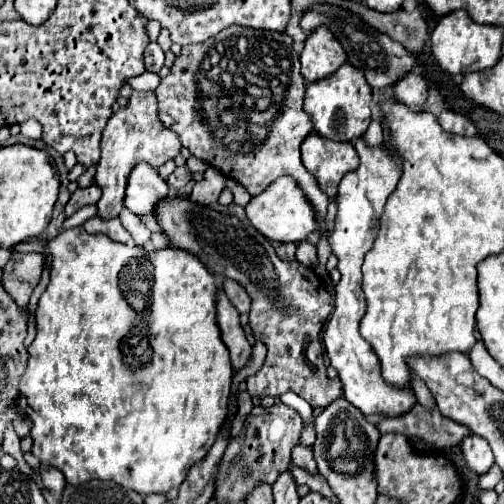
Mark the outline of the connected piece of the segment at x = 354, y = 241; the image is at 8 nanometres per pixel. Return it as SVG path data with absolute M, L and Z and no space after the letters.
M356 139L354 149L360 155L360 167L342 179L336 195L338 215L330 247L338 257L338 271L342 273L342 279L336 285L334 313L324 327L324 347L330 365L338 371L338 377L344 387L344 399L348 403L358 407L364 415L380 413L384 417L398 417L402 413L408 413L416 405L416 395L414 391L404 391L402 387L388 387L388 383L384 383L384 377L380 375L380 361L376 359L372 347L368 347L368 343L364 343L360 335L360 319L364 317L362 261L376 239L380 227L378 221L384 211L386 199L400 179L400 163L386 147L370 149L364 139Z

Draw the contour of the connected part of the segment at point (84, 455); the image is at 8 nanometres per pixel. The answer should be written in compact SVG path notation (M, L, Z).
M72 227L62 231L50 241L26 241L15 245L11 252L36 252L52 255L52 273L46 291L42 293L36 309L36 329L38 335L34 343L28 347L28 367L20 379L20 397L16 407L24 417L32 421L32 439L34 447L32 453L42 463L52 463L60 469L68 483L84 483L88 479L104 479L116 481L122 487L128 487L140 495L150 493L168 493L172 487L180 487L186 479L190 467L200 461L208 447L212 447L216 433L220 431L220 423L226 419L228 413L228 395L230 395L230 381L234 369L230 365L228 349L220 337L220 327L216 323L216 281L208 273L208 269L188 251L182 249L160 249L160 251L146 251L142 247L130 247L124 243L116 243L106 235L88 233L84 227Z

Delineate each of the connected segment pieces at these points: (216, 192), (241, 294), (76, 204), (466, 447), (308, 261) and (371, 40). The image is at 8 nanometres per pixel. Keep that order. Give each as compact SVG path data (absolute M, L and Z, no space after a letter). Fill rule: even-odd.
M208 167L204 171L204 179L198 181L190 193L190 201L198 203L198 205L212 205L218 201L222 189L224 189L224 181L226 177L220 175L220 171Z
M224 279L222 289L226 291L230 303L238 309L238 313L248 313L248 311L250 311L250 297L248 297L248 293L244 291L242 285L232 283L232 279Z
M92 185L92 187L86 187L86 189L76 189L70 195L70 201L66 203L66 209L64 211L68 215L72 215L80 207L84 207L84 205L94 205L98 199L100 199L100 187L98 185Z
M468 435L462 441L462 455L466 461L466 471L472 475L484 475L494 465L494 455L486 439L478 435Z
M302 241L302 243L298 245L296 259L298 259L300 263L304 263L306 267L316 267L316 263L318 263L318 259L316 259L316 247L314 247L312 243L308 243L308 241Z
M316 5L308 13L304 13L300 19L300 27L304 31L314 31L314 27L322 27L322 25L326 25L336 35L336 39L342 43L348 55L348 63L364 73L370 87L392 89L392 85L400 81L404 75L408 75L416 65L416 59L410 51L406 51L400 43L392 41L388 35L368 27L358 15L350 11L342 11L340 7L334 7L334 5Z

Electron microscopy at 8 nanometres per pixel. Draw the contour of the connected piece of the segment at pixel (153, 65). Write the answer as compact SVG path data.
M152 41L148 47L146 47L146 71L152 71L152 73L158 73L164 65L164 51L160 49L160 45L156 41Z

